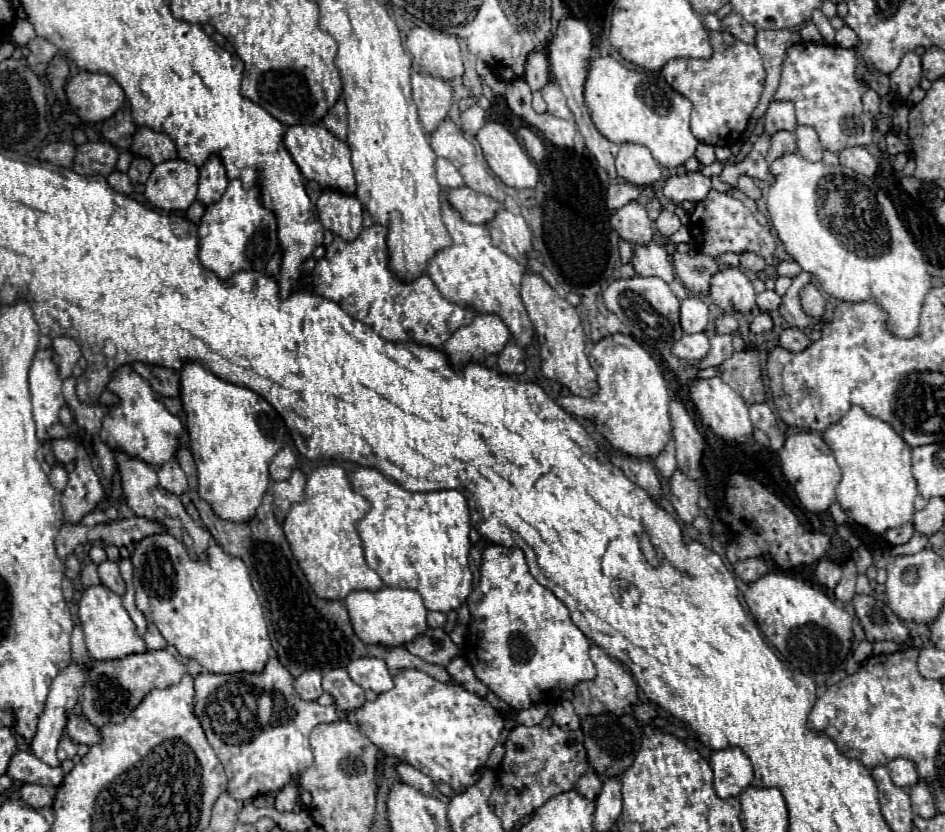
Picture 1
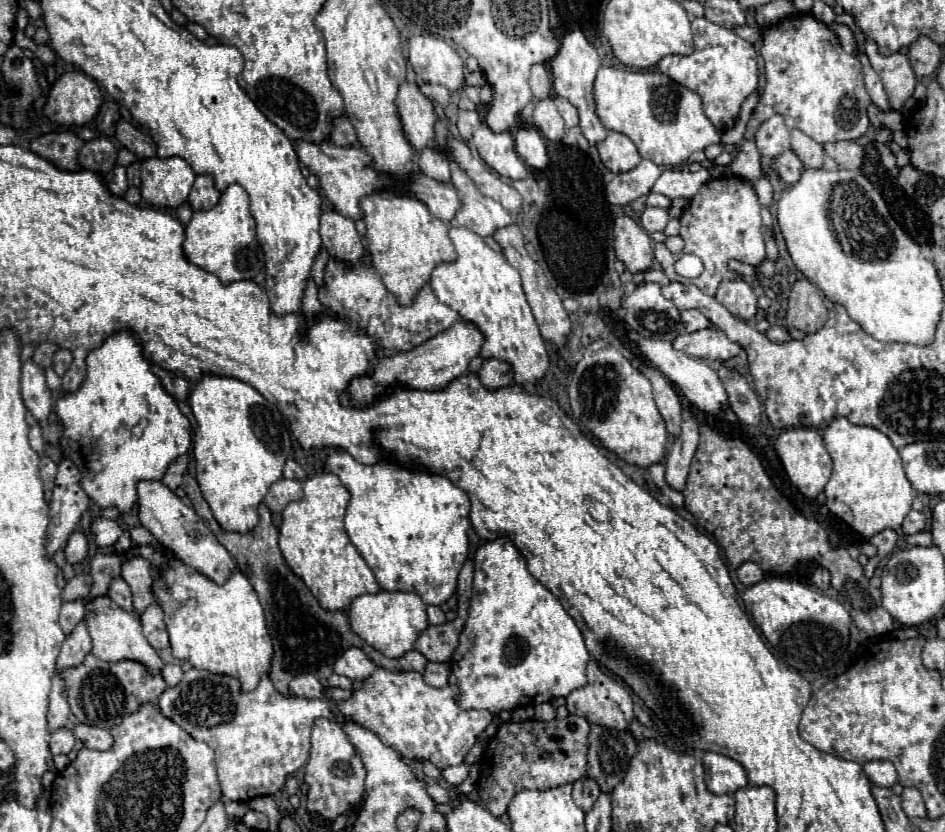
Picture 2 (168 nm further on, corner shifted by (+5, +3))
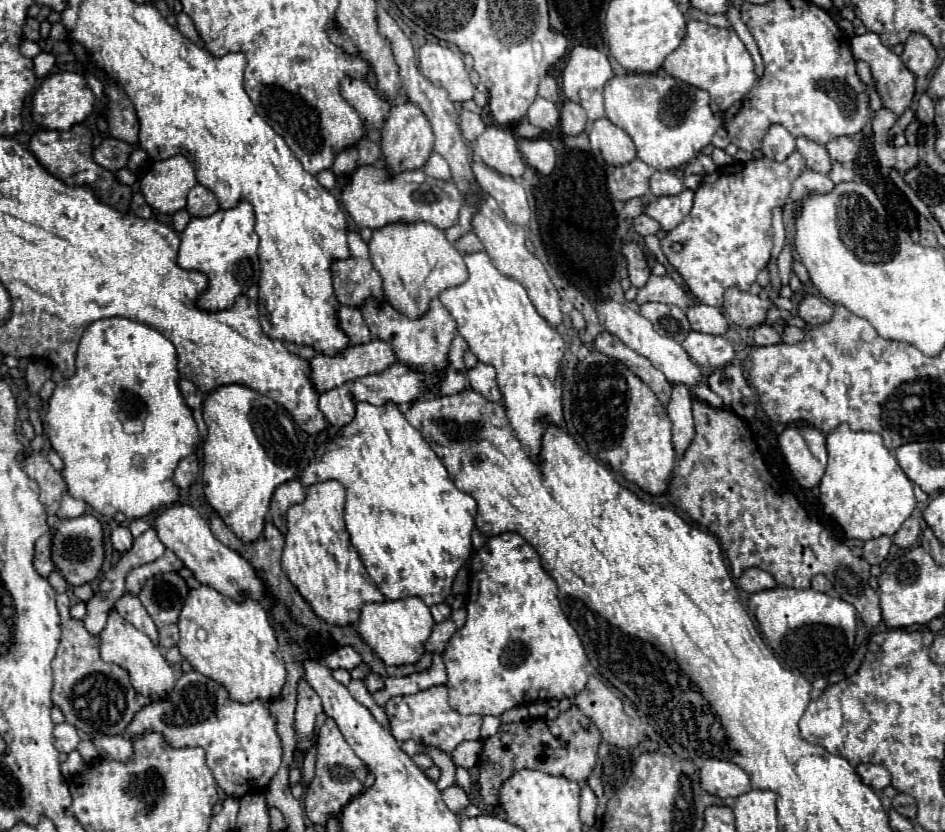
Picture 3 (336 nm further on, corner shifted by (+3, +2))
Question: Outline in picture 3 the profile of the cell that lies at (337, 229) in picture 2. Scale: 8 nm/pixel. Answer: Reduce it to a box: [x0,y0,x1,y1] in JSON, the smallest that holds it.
[333,232,383,306]

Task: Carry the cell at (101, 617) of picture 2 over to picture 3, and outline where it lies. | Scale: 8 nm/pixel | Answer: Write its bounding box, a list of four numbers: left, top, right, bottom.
[99,612,175,698]

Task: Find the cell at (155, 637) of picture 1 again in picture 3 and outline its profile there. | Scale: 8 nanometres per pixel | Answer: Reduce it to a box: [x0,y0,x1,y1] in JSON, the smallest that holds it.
[137,572,189,648]

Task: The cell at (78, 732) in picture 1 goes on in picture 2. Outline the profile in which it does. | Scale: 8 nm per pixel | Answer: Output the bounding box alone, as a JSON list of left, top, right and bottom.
[73,723,111,751]

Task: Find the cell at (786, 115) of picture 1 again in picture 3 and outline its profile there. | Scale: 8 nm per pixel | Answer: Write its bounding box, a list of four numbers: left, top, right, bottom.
[761,124,795,162]

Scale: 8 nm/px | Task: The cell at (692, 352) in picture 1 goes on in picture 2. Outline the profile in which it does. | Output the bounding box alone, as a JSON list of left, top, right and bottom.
[673,327,741,361]

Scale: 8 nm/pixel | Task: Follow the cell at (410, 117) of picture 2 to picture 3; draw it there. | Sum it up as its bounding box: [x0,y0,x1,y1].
[381,102,433,176]

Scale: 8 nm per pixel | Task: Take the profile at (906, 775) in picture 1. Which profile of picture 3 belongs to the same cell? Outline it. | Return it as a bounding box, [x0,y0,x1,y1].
[855,764,891,790]

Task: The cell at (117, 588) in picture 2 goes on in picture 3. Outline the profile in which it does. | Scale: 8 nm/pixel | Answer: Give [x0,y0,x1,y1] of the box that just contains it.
[115,594,159,646]

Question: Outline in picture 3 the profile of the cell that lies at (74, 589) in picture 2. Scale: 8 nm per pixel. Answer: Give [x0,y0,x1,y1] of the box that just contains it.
[51,594,151,734]

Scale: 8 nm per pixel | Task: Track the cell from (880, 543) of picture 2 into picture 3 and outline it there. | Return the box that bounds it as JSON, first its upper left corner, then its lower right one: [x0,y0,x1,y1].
[863,536,891,564]

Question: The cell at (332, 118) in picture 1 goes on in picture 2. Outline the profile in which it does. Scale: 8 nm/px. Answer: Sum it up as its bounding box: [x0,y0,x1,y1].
[329,115,359,147]

